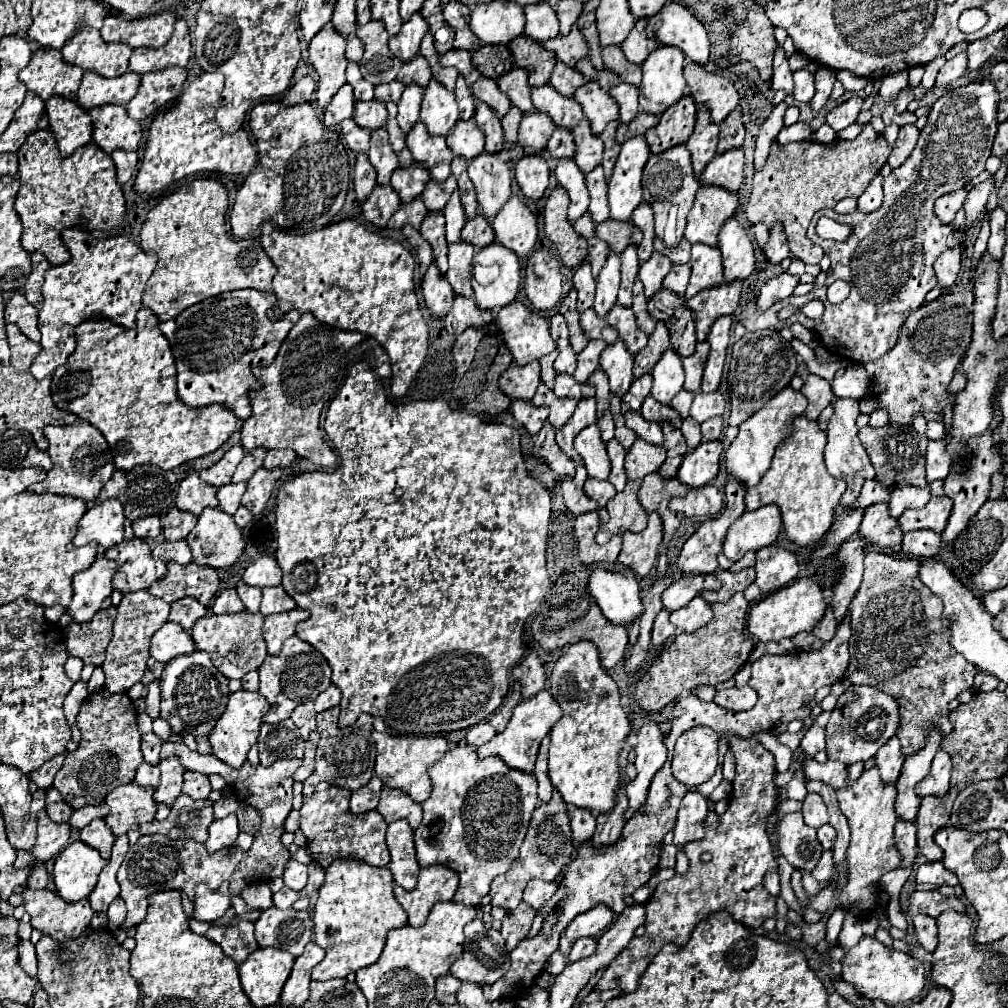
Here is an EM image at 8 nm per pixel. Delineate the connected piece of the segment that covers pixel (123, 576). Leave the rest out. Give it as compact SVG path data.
M137 537L123 541L123 545L117 545L115 549L107 549L105 555L121 565L119 573L113 577L113 589L123 595L147 589L155 581L161 581L167 571L167 565L155 561L151 557L151 547Z

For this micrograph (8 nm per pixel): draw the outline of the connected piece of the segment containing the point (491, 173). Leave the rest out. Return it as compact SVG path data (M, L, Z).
M481 153L469 161L469 177L473 181L479 211L485 219L493 219L511 197L511 171L497 155Z

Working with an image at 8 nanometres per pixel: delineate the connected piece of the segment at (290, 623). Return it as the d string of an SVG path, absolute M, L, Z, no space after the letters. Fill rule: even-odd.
M293 609L291 613L279 613L279 615L265 617L263 639L267 643L267 653L279 655L283 641L289 639L291 635L295 635L295 625L299 621L305 621L307 617L309 617L309 613L303 609Z

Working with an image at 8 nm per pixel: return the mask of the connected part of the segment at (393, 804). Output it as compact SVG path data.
M383 789L381 791L381 799L379 799L379 807L377 811L383 815L383 819L387 823L405 819L411 829L417 829L421 823L421 805L411 801L411 797L407 797L405 793L401 793L399 789Z

